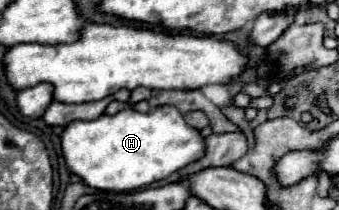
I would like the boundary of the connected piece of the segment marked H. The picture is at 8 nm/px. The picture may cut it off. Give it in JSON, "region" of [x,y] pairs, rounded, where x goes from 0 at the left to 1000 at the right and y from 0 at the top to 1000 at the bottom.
{"region":[[[475,500],[440,538],[410,538],[369,510],[345,548],[298,548],[280,576],[215,576],[180,643],[180,710],[204,814],[233,833],[263,890],[298,910],[398,910],[593,757],[605,738],[605,662],[581,614],[546,586],[540,548],[510,500]]]}

